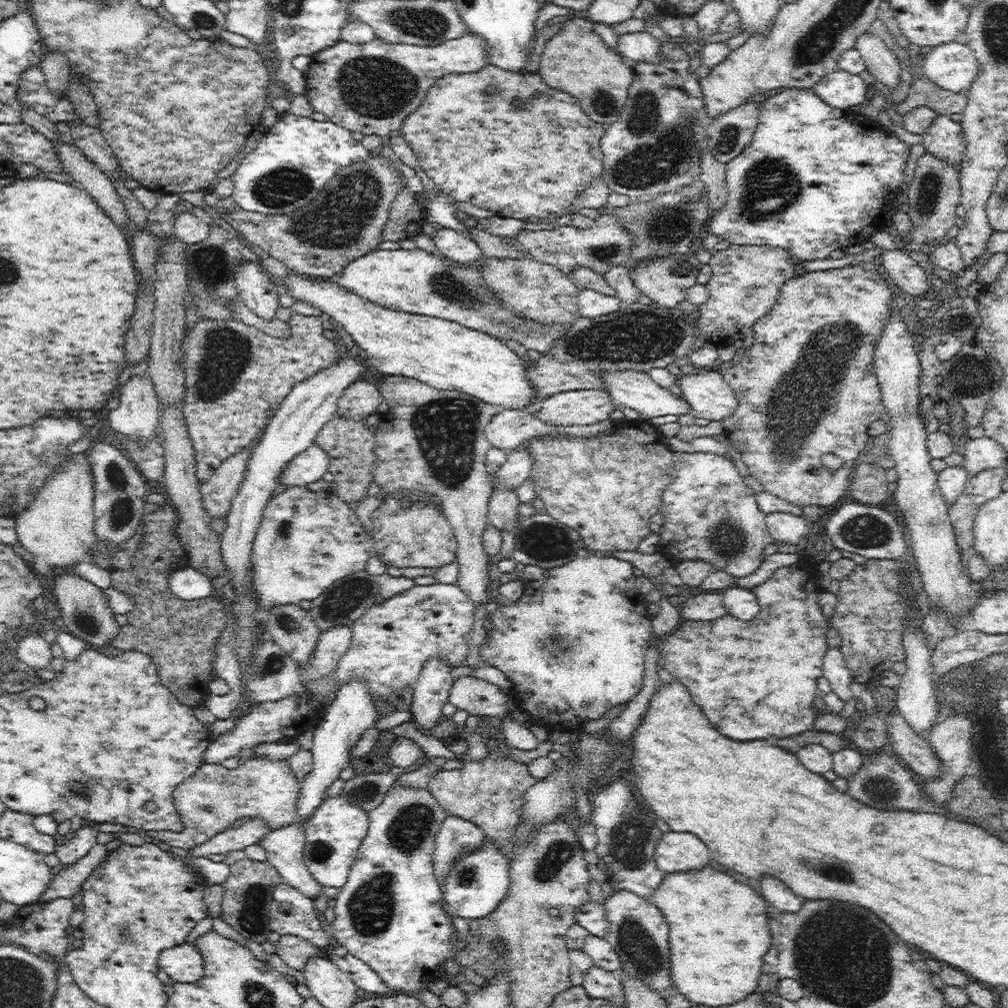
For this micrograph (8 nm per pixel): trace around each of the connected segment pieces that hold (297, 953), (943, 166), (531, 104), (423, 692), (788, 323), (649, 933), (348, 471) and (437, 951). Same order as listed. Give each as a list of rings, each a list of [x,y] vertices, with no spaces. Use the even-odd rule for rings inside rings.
[[[290,934],[280,936],[275,945],[275,954],[278,954],[289,967],[303,971],[308,961],[324,955],[324,949],[314,946],[305,938]]]
[[[928,153],[919,158],[907,194],[908,214],[912,222],[909,237],[914,238],[916,243],[934,242],[936,238],[945,237],[948,230],[956,225],[956,206],[961,204],[960,198],[958,168],[942,159],[934,160]]]
[[[488,64],[476,72],[445,74],[442,78],[439,78],[429,88],[422,104],[405,118],[400,132],[416,154],[420,166],[426,172],[428,178],[431,178],[443,193],[446,193],[455,201],[470,202],[470,204],[491,210],[499,217],[552,221],[554,218],[568,213],[568,206],[590,186],[595,178],[601,176],[603,172],[603,153],[601,152],[600,140],[604,136],[605,129],[604,124],[594,122],[589,116],[586,116],[578,97],[564,91],[552,90],[550,85],[544,82],[539,72],[532,73],[526,70],[514,72]],[[490,86],[494,88],[492,94],[488,93]],[[515,98],[522,100],[520,108],[514,106]]]
[[[434,656],[422,666],[411,702],[412,721],[421,732],[428,733],[440,720],[442,707],[449,702],[449,692],[453,685],[450,671],[452,666],[444,658]]]
[[[848,265],[843,268],[805,272],[796,277],[789,278],[781,288],[776,304],[764,315],[761,316],[753,326],[752,334],[755,336],[754,344],[745,350],[744,357],[739,364],[732,365],[725,370],[723,374],[724,381],[732,388],[734,395],[738,399],[738,407],[732,416],[723,420],[724,436],[731,440],[733,446],[737,448],[742,460],[749,471],[749,474],[758,479],[764,487],[764,492],[768,492],[781,500],[786,500],[802,508],[806,505],[830,506],[838,502],[844,492],[850,486],[850,474],[855,468],[855,462],[859,454],[863,452],[867,445],[867,433],[872,422],[887,417],[887,411],[884,407],[880,386],[875,379],[875,370],[873,365],[873,355],[875,345],[878,343],[884,322],[892,316],[892,310],[896,307],[894,304],[895,289],[891,287],[891,282],[882,277],[880,271],[866,271],[858,265]],[[823,454],[836,454],[840,457],[843,464],[841,468],[832,470],[822,463]]]
[[[614,891],[604,900],[608,932],[605,939],[613,946],[621,961],[621,967],[630,977],[647,984],[666,999],[676,988],[672,981],[672,962],[668,950],[668,924],[662,911],[646,899],[632,891]]]
[[[336,414],[318,433],[314,443],[320,445],[328,453],[328,471],[333,474],[336,483],[336,494],[340,499],[349,502],[360,502],[366,498],[371,484],[374,482],[372,464],[376,462],[375,434],[364,427],[365,422],[346,419]]]
[[[400,783],[395,785],[385,794],[384,800],[380,806],[374,810],[368,811],[369,827],[366,837],[363,839],[362,845],[359,846],[357,852],[357,861],[352,864],[352,868],[348,875],[346,884],[340,888],[338,896],[335,899],[335,918],[332,922],[333,936],[340,946],[343,946],[350,954],[353,954],[361,962],[370,966],[384,981],[384,984],[389,988],[390,994],[399,994],[397,990],[403,990],[404,995],[414,994],[418,990],[428,988],[432,982],[441,976],[442,963],[448,961],[455,961],[457,956],[456,947],[459,947],[455,939],[456,931],[452,920],[446,911],[442,909],[443,893],[441,885],[437,881],[434,866],[433,866],[433,850],[435,848],[435,839],[440,831],[442,822],[448,816],[447,812],[439,805],[439,802],[434,798],[434,795],[428,789],[416,789],[404,787]]]

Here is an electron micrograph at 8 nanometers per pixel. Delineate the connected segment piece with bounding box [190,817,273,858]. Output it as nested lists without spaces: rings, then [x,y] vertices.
[[[254,817],[243,826],[230,827],[220,834],[216,834],[207,842],[200,844],[192,850],[192,857],[204,858],[210,854],[226,855],[234,850],[245,850],[246,846],[260,843],[271,831],[272,827],[265,826],[265,821]]]

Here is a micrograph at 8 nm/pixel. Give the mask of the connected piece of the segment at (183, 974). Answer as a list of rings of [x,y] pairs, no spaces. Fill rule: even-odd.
[[[184,942],[164,949],[159,956],[161,967],[174,983],[191,983],[204,977],[204,960],[194,943]]]

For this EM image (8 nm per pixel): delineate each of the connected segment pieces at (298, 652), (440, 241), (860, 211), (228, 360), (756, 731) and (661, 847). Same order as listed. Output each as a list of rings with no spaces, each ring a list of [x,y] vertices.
[[[298,604],[276,605],[266,619],[272,640],[298,663],[299,670],[303,670],[313,657],[321,634],[312,615]]]
[[[443,227],[432,234],[437,250],[447,259],[468,264],[482,256],[481,248],[470,237],[464,237],[454,229]]]
[[[786,87],[780,93],[766,99],[761,106],[758,124],[750,144],[736,158],[725,163],[726,188],[728,194],[724,206],[720,210],[711,212],[705,230],[708,234],[723,236],[731,244],[737,245],[756,245],[774,246],[783,248],[794,258],[799,260],[824,260],[830,258],[830,252],[840,250],[851,244],[861,244],[870,239],[878,230],[888,227],[889,218],[898,208],[898,198],[896,197],[904,180],[904,170],[906,162],[910,156],[911,147],[893,134],[888,135],[884,127],[878,121],[871,121],[860,112],[855,113],[847,109],[832,108],[828,106],[822,98],[818,97],[812,89],[801,89],[798,87]]]
[[[292,313],[287,339],[272,337],[240,320],[208,320],[199,318],[194,327],[185,328],[181,369],[184,372],[185,394],[181,410],[196,453],[196,476],[200,482],[209,480],[222,461],[242,448],[256,443],[268,425],[266,410],[272,404],[281,403],[298,382],[311,378],[320,370],[339,362],[339,350],[333,340],[324,337],[320,317]]]
[[[798,562],[789,567],[781,567],[775,570],[771,578],[754,588],[758,604],[760,605],[760,612],[752,620],[740,620],[730,614],[720,616],[720,618],[715,618],[714,620],[682,619],[672,634],[668,635],[661,642],[660,655],[662,656],[662,667],[673,675],[674,680],[678,680],[686,686],[691,694],[691,699],[702,708],[704,716],[712,722],[712,726],[716,726],[716,730],[720,730],[720,734],[724,734],[724,736],[734,741],[757,741],[758,739],[766,739],[770,736],[777,736],[778,738],[789,737],[813,728],[813,724],[819,714],[815,710],[816,708],[814,708],[814,698],[819,694],[816,682],[818,682],[820,676],[823,676],[822,664],[824,654],[826,654],[829,648],[829,645],[826,643],[826,634],[830,627],[826,615],[822,613],[822,608],[818,605],[818,594],[820,594],[820,586],[822,586],[820,566],[818,563]]]
[[[666,832],[656,845],[654,859],[664,874],[702,870],[712,861],[704,842],[693,832]]]

